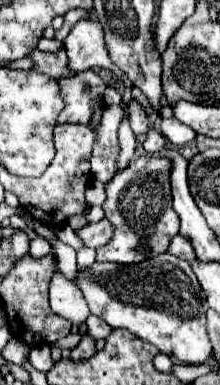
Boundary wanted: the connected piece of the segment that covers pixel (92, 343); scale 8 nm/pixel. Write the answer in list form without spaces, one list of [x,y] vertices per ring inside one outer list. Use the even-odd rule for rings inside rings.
[[[86,334],[86,336],[82,336],[80,344],[78,344],[76,348],[72,348],[70,358],[74,358],[74,360],[84,360],[84,358],[90,358],[94,352],[96,352],[96,340],[92,340],[92,336]]]

